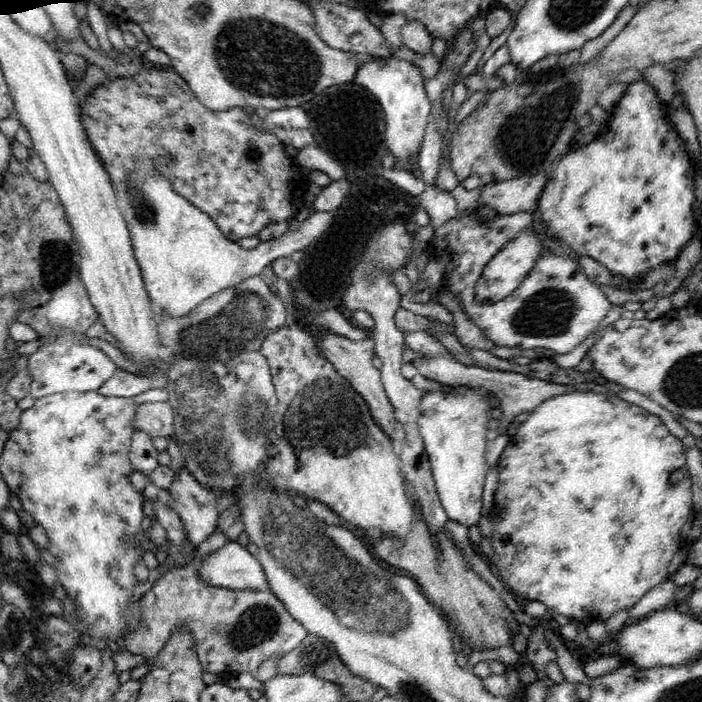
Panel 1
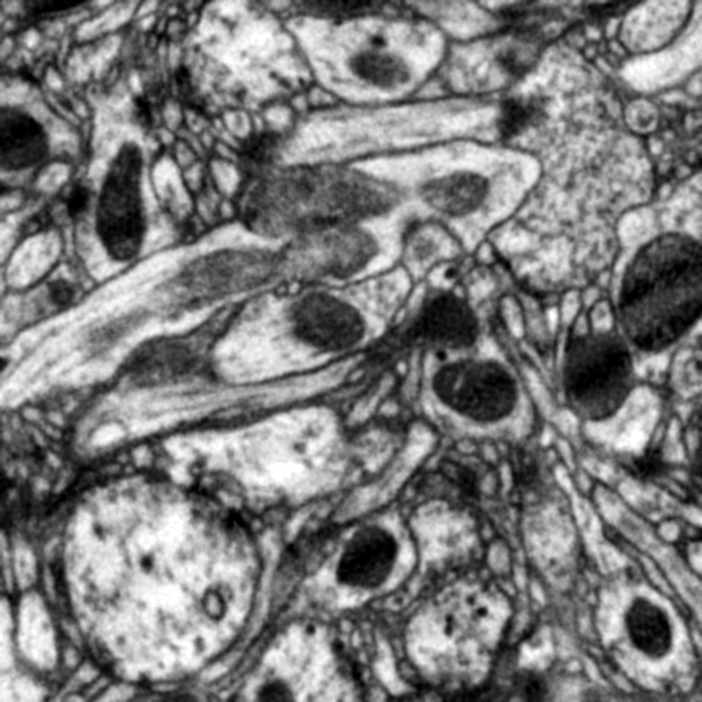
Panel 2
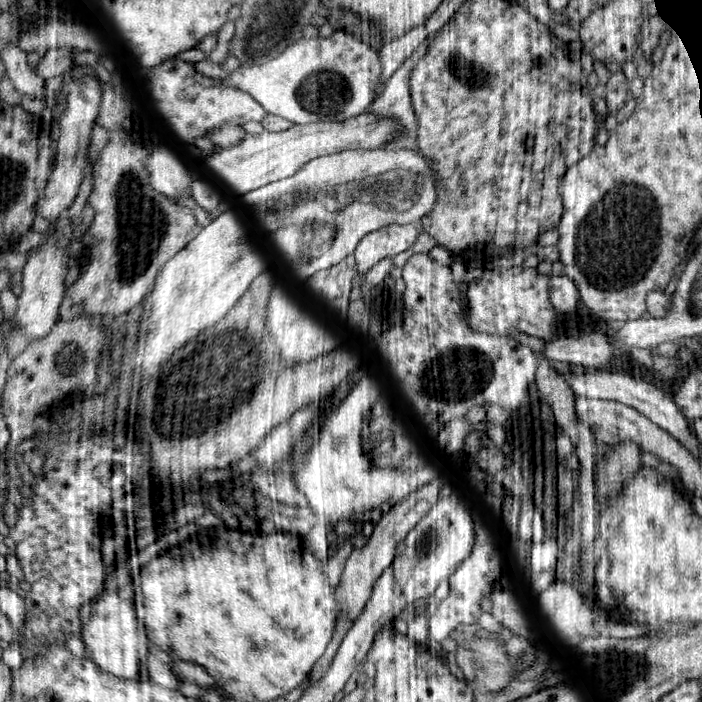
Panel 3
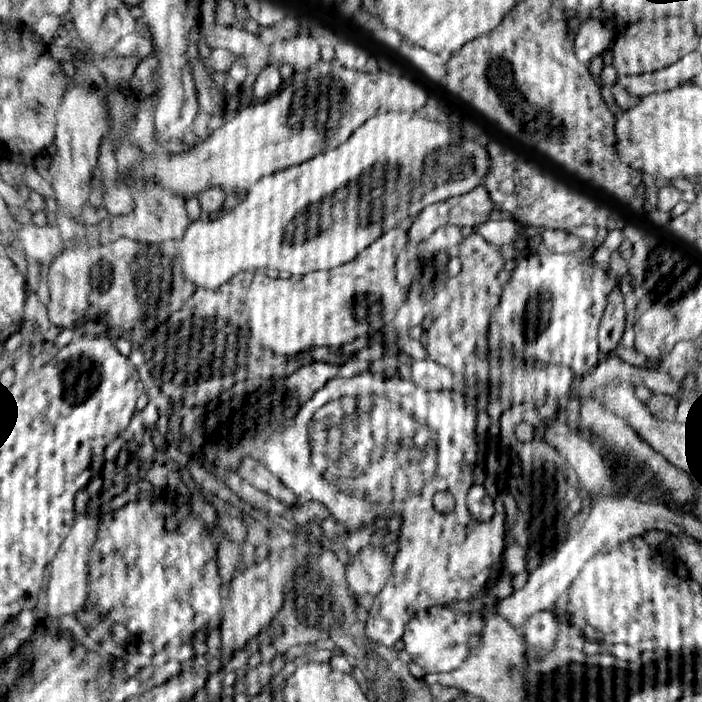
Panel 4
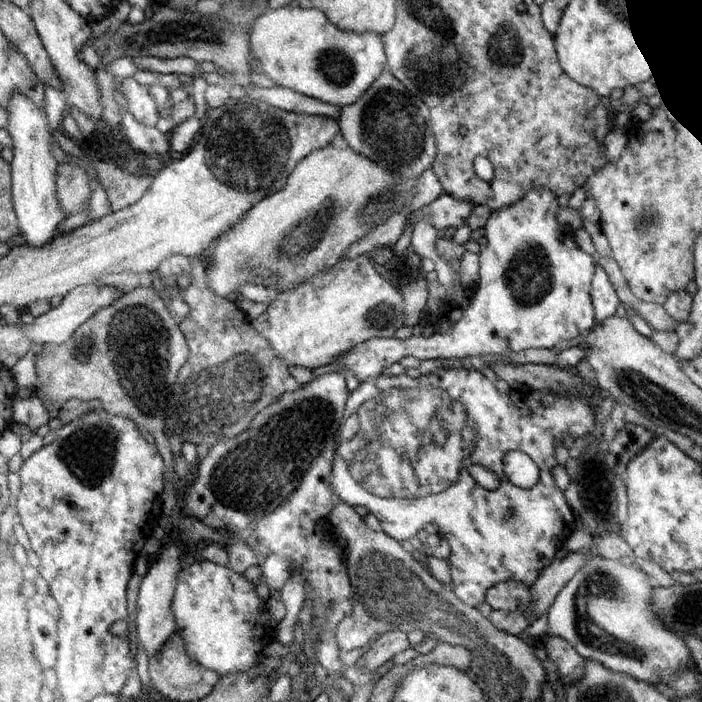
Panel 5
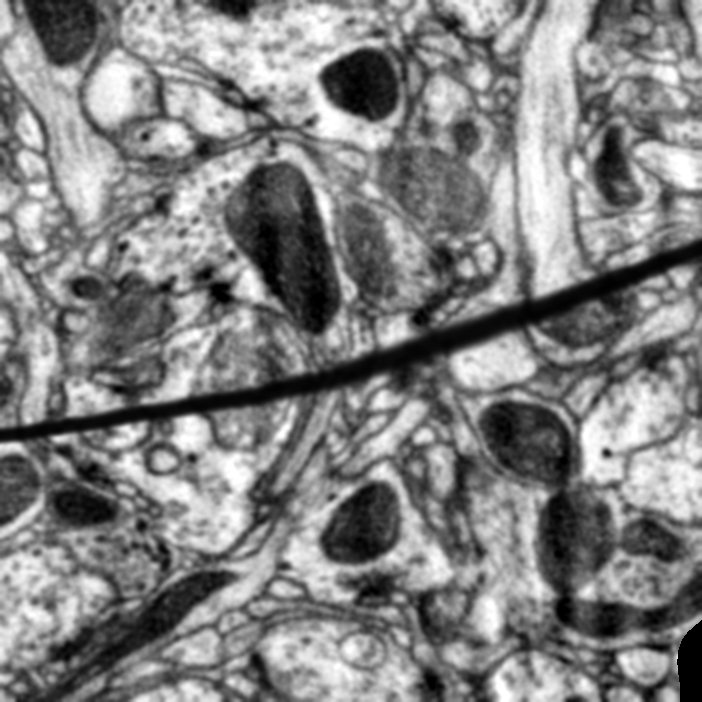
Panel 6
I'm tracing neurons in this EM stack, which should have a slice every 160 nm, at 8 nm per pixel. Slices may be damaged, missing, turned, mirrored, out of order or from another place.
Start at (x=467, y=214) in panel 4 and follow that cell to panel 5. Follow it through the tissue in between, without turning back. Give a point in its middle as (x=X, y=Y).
(x=448, y=211)

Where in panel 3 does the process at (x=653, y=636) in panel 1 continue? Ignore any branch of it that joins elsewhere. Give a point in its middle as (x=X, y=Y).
(x=113, y=640)

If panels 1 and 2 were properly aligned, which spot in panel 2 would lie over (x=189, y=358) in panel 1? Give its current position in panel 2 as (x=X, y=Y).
(x=372, y=186)

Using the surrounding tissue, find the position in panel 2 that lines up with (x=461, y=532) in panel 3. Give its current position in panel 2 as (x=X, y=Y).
(x=399, y=557)

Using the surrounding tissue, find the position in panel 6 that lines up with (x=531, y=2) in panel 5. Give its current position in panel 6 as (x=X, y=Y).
(x=593, y=643)

